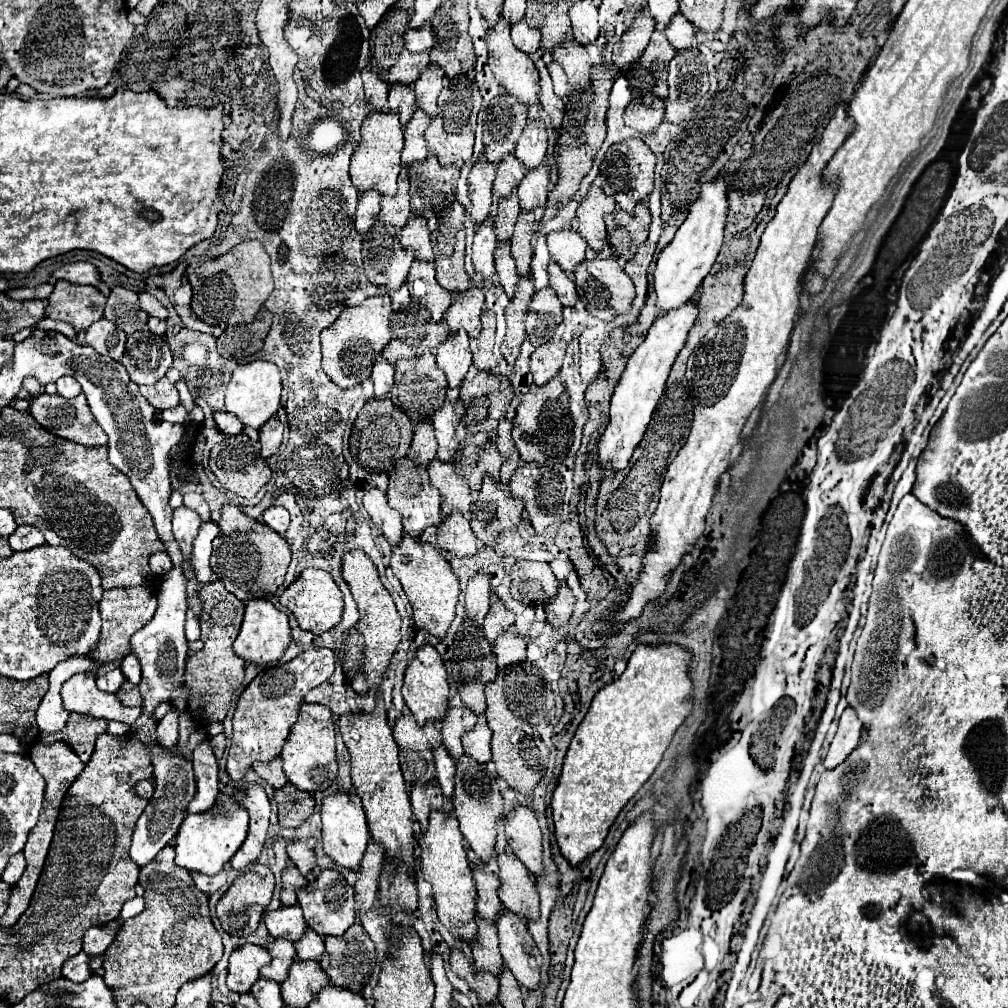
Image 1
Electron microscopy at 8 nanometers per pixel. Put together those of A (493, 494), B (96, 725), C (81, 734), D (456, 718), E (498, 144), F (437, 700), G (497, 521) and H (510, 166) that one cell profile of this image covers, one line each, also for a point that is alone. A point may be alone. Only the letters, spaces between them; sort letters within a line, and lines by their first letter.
A G
B C
D
E
F
H

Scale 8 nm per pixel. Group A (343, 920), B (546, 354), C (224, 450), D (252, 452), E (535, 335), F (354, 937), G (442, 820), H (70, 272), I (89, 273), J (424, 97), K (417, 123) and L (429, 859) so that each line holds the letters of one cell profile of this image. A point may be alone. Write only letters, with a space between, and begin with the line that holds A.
A
B
C D
E
F
G L
H I
J
K

